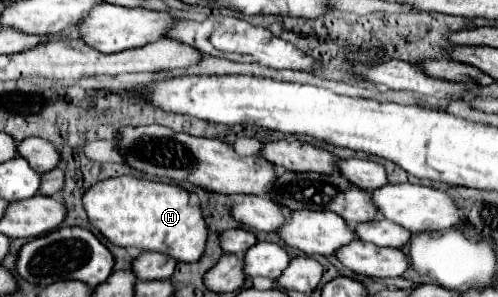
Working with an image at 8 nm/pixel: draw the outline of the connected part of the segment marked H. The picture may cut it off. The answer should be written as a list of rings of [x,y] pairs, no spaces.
[[[122,175],[98,181],[84,193],[82,201],[90,223],[114,245],[160,251],[184,263],[196,263],[204,255],[208,227],[202,207],[192,203],[190,191],[180,185]]]

